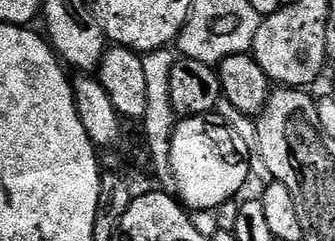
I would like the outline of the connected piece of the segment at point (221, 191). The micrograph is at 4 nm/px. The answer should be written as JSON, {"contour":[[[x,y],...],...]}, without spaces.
{"contour":[[[199,115],[189,119],[180,119],[173,129],[172,140],[170,141],[170,159],[171,167],[170,179],[176,182],[175,194],[179,202],[185,208],[191,209],[196,213],[212,213],[223,203],[235,200],[236,194],[248,183],[248,174],[252,167],[248,164],[250,150],[242,137],[231,128],[231,125],[221,121],[216,117]]]}

